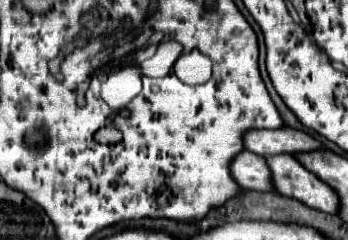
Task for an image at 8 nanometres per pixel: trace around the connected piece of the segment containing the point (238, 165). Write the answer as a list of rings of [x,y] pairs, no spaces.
[[[241,151],[233,159],[231,173],[233,173],[233,179],[247,191],[275,193],[275,185],[271,181],[271,171],[267,161],[251,151]]]

